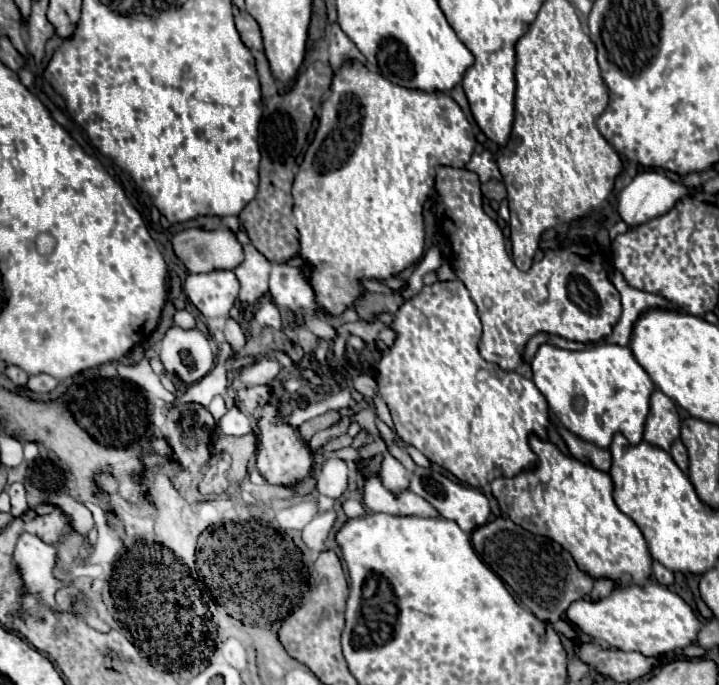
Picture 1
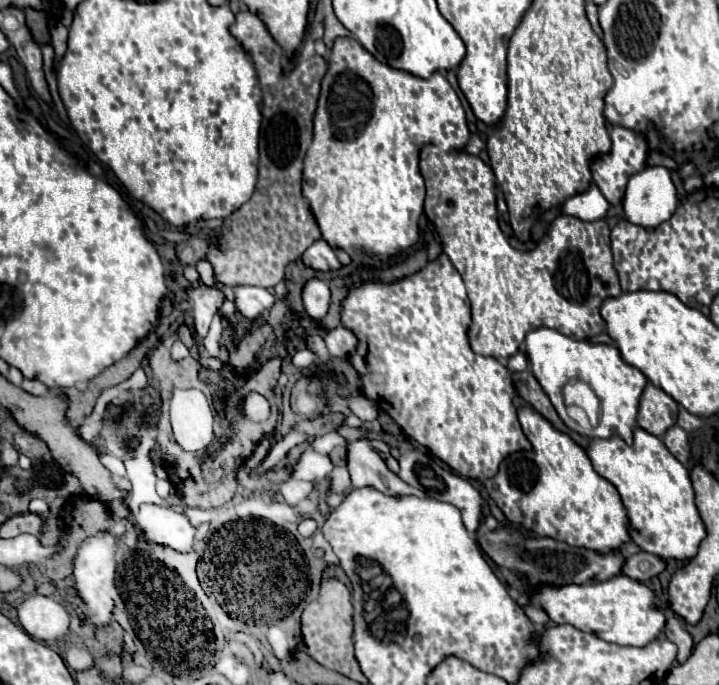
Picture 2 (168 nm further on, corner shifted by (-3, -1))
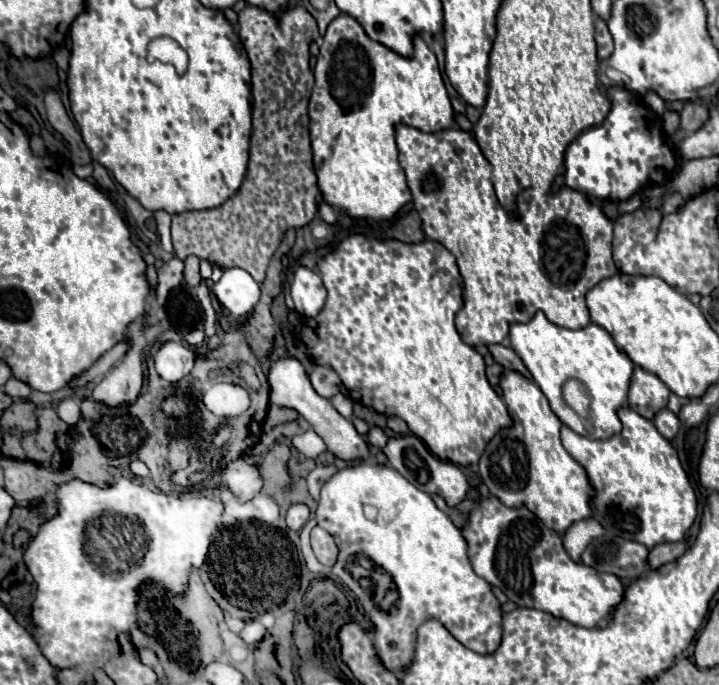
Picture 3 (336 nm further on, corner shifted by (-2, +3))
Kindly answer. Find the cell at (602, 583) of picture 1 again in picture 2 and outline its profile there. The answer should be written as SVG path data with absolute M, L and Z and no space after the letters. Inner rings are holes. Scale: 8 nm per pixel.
M638 552L638 554L626 556L622 574L630 576L638 582L644 582L644 580L650 580L650 578L658 576L660 572L664 572L664 568L666 568L666 560L662 560L660 556L650 554L650 552Z

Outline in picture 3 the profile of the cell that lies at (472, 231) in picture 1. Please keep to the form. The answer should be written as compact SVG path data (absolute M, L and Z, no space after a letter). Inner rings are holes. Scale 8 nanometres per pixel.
M397 126L397 146L399 146L399 164L401 168L405 170L407 174L407 184L409 184L409 190L413 194L413 204L415 204L415 210L419 212L421 220L423 220L423 230L425 234L443 244L455 258L457 258L457 266L459 266L459 272L463 276L463 284L465 284L465 304L463 308L457 312L457 318L455 318L455 326L463 338L465 344L469 346L491 346L491 344L503 344L509 336L509 328L511 324L515 322L529 322L535 312L543 312L547 316L549 322L557 324L557 326L563 326L563 328L571 328L571 330L579 330L579 328L585 328L591 324L591 318L589 318L589 310L587 310L587 304L585 304L585 294L597 286L601 280L605 278L611 278L617 274L617 268L613 264L613 258L611 258L611 240L613 240L613 222L603 214L603 210L595 204L589 204L589 200L585 198L583 192L577 192L577 190L569 190L569 188L561 188L557 194L539 194L537 190L523 190L519 194L519 220L509 220L509 212L503 210L503 206L499 204L497 196L495 196L495 190L493 190L493 182L491 182L491 164L487 164L481 148L475 144L475 138L465 132L465 130L459 130L457 126L449 128L449 130L443 130L443 132L437 132L437 134L425 134L417 128L411 128L411 126Z

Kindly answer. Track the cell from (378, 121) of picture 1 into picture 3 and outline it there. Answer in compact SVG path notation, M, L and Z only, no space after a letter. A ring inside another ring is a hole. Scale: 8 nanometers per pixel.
M341 14L339 20L333 20L327 28L323 44L319 48L315 64L315 88L309 104L311 116L311 148L313 148L313 166L317 174L317 186L323 194L323 200L347 214L351 218L373 218L389 220L405 204L409 204L411 192L405 180L405 172L399 166L399 152L395 144L397 124L413 126L421 132L441 132L455 126L455 112L437 64L435 54L429 50L421 36L415 38L413 58L403 58L383 44L375 44L361 28L361 24Z

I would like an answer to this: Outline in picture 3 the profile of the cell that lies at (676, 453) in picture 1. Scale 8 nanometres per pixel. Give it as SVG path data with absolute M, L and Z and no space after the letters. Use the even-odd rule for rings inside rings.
M661 410L661 412L657 412L657 416L653 418L653 424L655 424L655 428L667 438L667 440L675 440L675 436L677 436L677 432L679 432L679 428L681 428L681 422L679 422L679 418L671 412L671 410Z

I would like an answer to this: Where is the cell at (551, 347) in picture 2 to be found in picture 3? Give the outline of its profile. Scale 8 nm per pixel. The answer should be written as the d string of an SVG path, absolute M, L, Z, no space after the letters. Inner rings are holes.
M537 312L533 320L529 320L527 324L511 324L509 342L511 348L523 360L523 364L527 366L527 370L531 372L535 384L547 396L551 410L565 426L569 426L581 436L599 438L599 440L607 440L621 432L623 424L617 416L617 410L627 404L627 394L629 394L629 384L635 364L625 354L619 352L619 348L615 346L615 342L611 340L605 328L599 328L597 324L589 324L587 328L581 330L569 330L551 324L543 312ZM569 378L581 380L589 390L587 416L581 416L561 398L561 386Z

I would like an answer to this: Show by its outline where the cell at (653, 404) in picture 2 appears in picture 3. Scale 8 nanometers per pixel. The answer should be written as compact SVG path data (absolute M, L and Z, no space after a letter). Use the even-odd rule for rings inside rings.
M635 366L631 386L629 386L629 408L641 414L647 420L653 420L655 414L667 408L671 390L651 372Z

